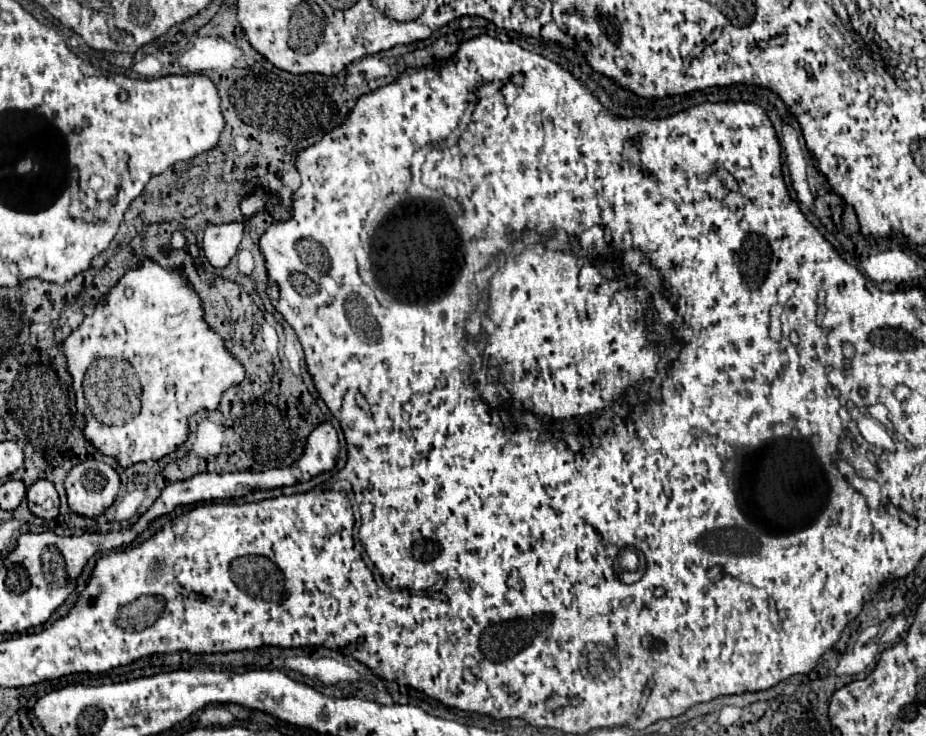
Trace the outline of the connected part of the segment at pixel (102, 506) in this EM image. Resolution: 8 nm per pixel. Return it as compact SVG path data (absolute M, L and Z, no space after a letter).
M92 459L84 461L84 465L76 465L76 469L68 473L64 487L70 511L92 519L102 515L114 503L120 477L110 465Z

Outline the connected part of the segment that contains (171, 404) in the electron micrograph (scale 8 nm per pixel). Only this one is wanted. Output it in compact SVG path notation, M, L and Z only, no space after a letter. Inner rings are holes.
M144 259L138 269L128 269L116 287L108 291L96 303L94 313L88 315L80 327L72 331L72 335L64 341L64 353L68 359L68 371L72 375L72 387L76 393L76 407L84 415L86 425L82 429L84 437L104 455L114 457L122 467L130 467L148 459L162 459L168 453L176 451L188 439L188 419L198 411L216 411L222 399L222 393L232 385L238 385L246 369L244 365L226 349L224 339L204 321L204 307L200 295L192 289L190 281L184 275L182 267L164 269L152 259ZM98 357L116 357L126 359L136 369L136 375L142 385L142 411L132 421L120 427L100 425L96 417L90 413L84 393L82 393L82 377L90 363Z

